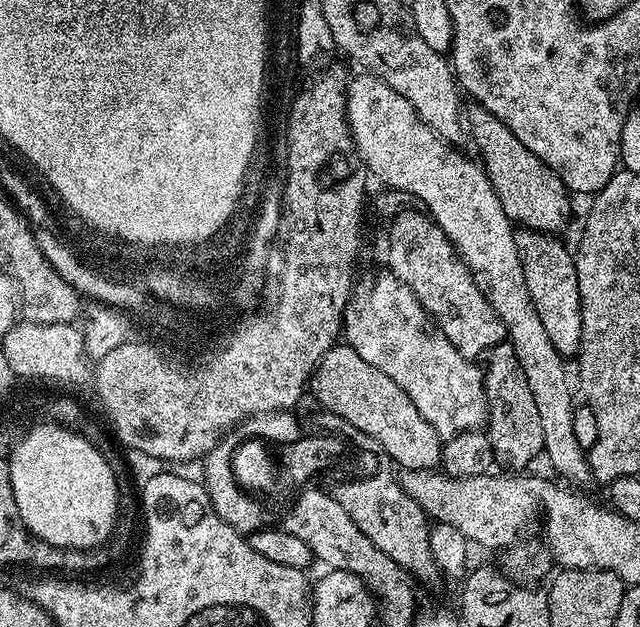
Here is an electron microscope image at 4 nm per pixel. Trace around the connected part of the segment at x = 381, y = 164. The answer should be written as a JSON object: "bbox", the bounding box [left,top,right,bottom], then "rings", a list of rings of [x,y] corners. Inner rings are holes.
{"bbox":[345,72,591,482],"rings":[[[361,72],[358,78],[350,77],[347,82],[347,93],[345,96],[345,116],[349,120],[349,130],[353,134],[353,144],[357,148],[357,153],[361,156],[361,161],[365,163],[365,169],[370,175],[373,174],[379,181],[390,190],[401,190],[404,194],[409,195],[410,199],[422,202],[420,205],[424,207],[430,218],[439,224],[439,228],[443,228],[443,232],[447,236],[447,240],[457,249],[457,254],[463,261],[465,267],[473,273],[475,284],[483,292],[483,296],[491,304],[491,308],[499,316],[502,323],[505,325],[505,332],[507,341],[512,346],[515,356],[519,360],[519,364],[523,368],[523,376],[527,376],[527,384],[531,384],[531,396],[535,396],[535,405],[539,411],[539,420],[543,424],[543,432],[545,433],[545,449],[543,451],[544,457],[549,457],[549,462],[562,474],[565,478],[570,478],[573,482],[590,481],[591,475],[589,472],[589,458],[587,451],[579,444],[578,438],[575,436],[575,416],[573,415],[575,409],[575,401],[573,402],[573,394],[569,391],[569,378],[565,375],[565,366],[567,366],[566,359],[561,357],[561,354],[555,348],[555,344],[551,344],[551,336],[547,336],[547,331],[543,328],[543,320],[539,320],[539,312],[535,312],[535,304],[531,300],[531,292],[527,292],[527,280],[523,276],[523,264],[519,260],[519,248],[515,248],[515,226],[503,210],[503,205],[499,202],[499,197],[495,194],[495,188],[489,182],[489,178],[484,169],[475,161],[472,162],[469,158],[464,158],[457,150],[452,150],[447,143],[444,142],[442,135],[436,130],[432,130],[423,119],[415,112],[415,108],[404,98],[399,96],[399,92],[395,92],[395,88],[391,88],[387,83],[380,81],[371,72]]]}

